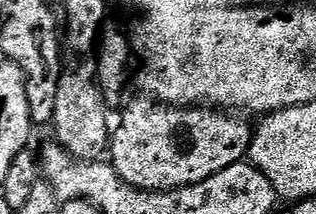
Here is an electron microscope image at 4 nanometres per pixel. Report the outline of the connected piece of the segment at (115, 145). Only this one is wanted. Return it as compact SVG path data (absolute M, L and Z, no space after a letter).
M142 98L131 106L130 112L122 116L122 125L113 129L109 141L108 160L114 165L116 174L124 178L139 192L172 192L175 188L187 188L228 166L239 163L249 153L252 139L251 125L237 120L237 115L226 110L215 110L210 106L171 106Z

